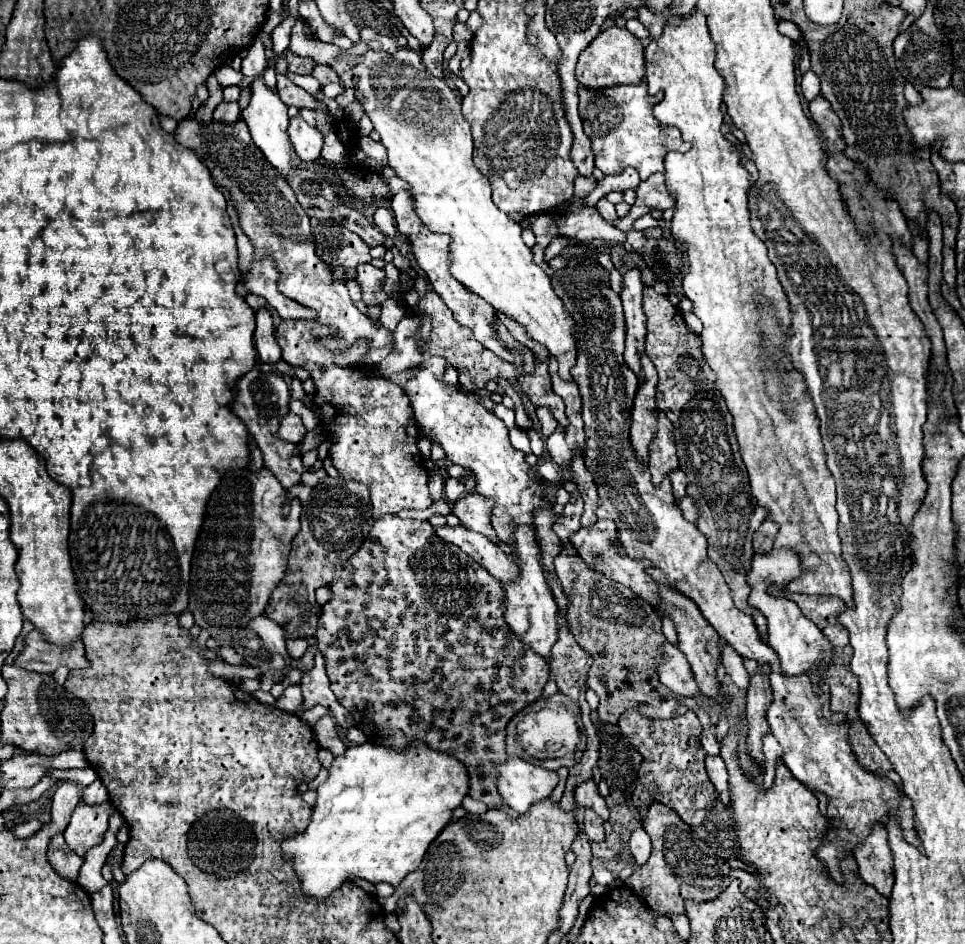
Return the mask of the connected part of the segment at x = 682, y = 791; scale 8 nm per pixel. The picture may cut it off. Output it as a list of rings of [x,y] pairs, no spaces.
[[[627,710],[619,718],[621,732],[627,736],[627,740],[637,746],[637,750],[643,754],[645,762],[639,768],[639,780],[637,788],[633,792],[633,806],[639,810],[641,820],[645,820],[645,814],[653,802],[661,802],[669,808],[673,808],[679,818],[689,826],[699,826],[705,822],[709,812],[715,808],[717,792],[711,784],[707,770],[705,770],[705,756],[701,744],[689,746],[689,738],[695,736],[701,740],[701,724],[693,710],[687,714],[673,718],[673,720],[651,720],[643,714],[637,714],[637,710]]]

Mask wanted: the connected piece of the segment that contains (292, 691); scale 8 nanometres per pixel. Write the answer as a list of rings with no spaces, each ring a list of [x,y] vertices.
[[[295,684],[295,686],[287,686],[287,690],[283,692],[283,696],[277,700],[277,708],[279,710],[285,710],[285,712],[299,712],[301,710],[301,702],[303,702],[303,696],[301,696],[301,686]]]

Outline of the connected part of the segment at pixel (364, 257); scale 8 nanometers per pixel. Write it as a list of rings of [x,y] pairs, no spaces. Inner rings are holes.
[[[319,224],[313,228],[315,252],[331,268],[355,270],[359,264],[371,262],[369,246],[353,232],[339,224]]]

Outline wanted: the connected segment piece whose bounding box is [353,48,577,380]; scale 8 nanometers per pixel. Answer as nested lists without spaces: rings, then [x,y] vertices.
[[[401,48],[395,54],[369,50],[363,62],[353,68],[353,74],[359,76],[355,96],[363,104],[375,130],[381,134],[381,142],[389,154],[389,166],[401,180],[411,184],[411,194],[415,198],[415,210],[419,218],[429,230],[449,234],[453,238],[451,274],[465,288],[521,324],[527,330],[527,336],[545,346],[549,354],[559,362],[559,376],[563,380],[573,380],[569,370],[577,362],[577,346],[573,338],[575,324],[563,302],[553,292],[551,278],[533,262],[531,248],[527,248],[521,238],[521,226],[511,222],[509,216],[493,204],[489,180],[473,166],[473,138],[469,122],[461,116],[459,92],[451,90],[445,80],[431,76],[427,68],[423,68],[419,52],[409,48]]]

